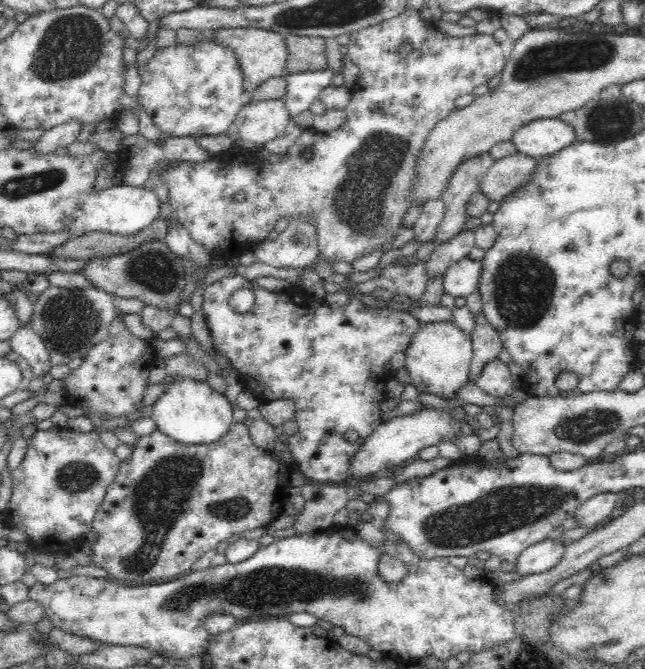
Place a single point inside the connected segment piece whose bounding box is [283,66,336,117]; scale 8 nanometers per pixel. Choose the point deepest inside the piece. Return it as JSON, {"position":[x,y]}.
{"position":[303,88]}

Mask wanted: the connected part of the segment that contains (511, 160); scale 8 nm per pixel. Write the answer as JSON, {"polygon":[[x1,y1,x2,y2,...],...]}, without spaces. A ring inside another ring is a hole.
{"polygon":[[516,151,516,154,495,160,480,183,479,190,492,200,504,200,528,184,537,171,537,159]]}

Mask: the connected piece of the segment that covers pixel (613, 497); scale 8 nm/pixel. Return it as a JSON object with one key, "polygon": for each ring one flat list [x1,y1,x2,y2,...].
{"polygon":[[600,493,583,502,573,516,579,526,596,526,607,522,618,510,622,495]]}

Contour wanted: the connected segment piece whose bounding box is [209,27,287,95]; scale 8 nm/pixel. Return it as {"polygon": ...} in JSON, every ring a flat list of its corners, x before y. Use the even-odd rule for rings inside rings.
{"polygon":[[220,28,211,30,210,39,218,45,224,45,234,51,242,71,242,92,245,95,256,90,263,82,274,76,286,74,286,43,280,33,259,28]]}

